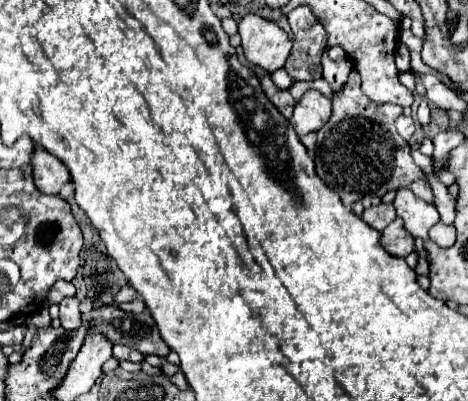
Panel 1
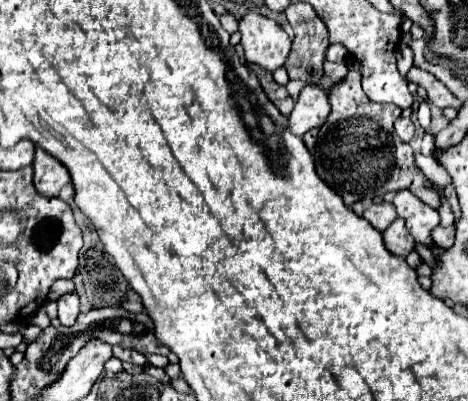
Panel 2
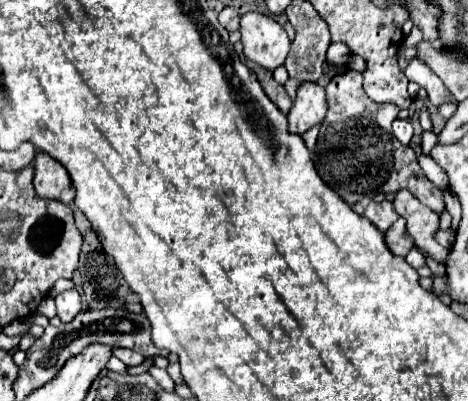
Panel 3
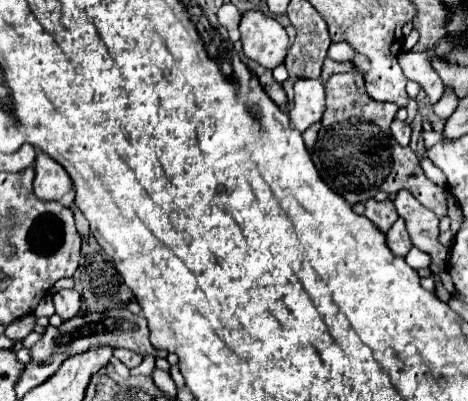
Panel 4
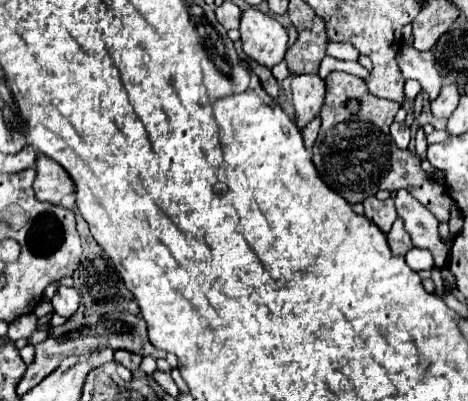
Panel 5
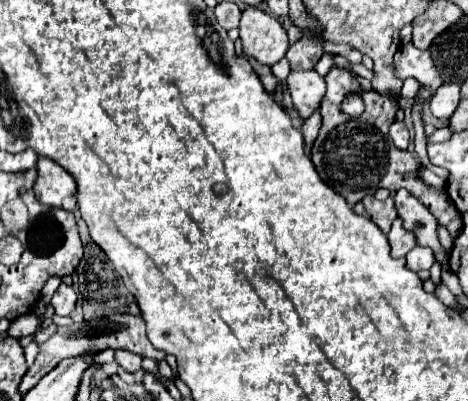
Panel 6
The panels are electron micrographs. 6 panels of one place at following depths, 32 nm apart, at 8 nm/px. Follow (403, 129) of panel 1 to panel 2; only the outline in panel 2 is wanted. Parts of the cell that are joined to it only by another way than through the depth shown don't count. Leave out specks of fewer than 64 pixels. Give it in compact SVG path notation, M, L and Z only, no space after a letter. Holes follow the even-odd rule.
M398 118L396 124L394 124L394 128L396 128L396 134L398 134L404 142L410 142L410 140L412 140L412 136L414 136L414 124L412 124L410 118Z

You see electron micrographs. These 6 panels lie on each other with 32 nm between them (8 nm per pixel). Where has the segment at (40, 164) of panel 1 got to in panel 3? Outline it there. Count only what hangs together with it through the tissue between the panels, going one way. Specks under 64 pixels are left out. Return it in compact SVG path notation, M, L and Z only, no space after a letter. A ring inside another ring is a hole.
M42 150L36 152L34 170L34 188L42 198L60 198L60 192L72 184L66 168Z

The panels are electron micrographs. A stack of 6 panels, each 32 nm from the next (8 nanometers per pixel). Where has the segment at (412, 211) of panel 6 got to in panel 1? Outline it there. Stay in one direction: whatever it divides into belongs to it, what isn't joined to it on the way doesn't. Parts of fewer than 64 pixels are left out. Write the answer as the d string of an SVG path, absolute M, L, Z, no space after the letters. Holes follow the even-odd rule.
M406 188L396 192L394 198L394 208L398 218L404 220L404 228L414 236L414 238L428 238L428 230L440 220L438 210L434 204L428 204L424 200L418 200L414 192L406 192Z

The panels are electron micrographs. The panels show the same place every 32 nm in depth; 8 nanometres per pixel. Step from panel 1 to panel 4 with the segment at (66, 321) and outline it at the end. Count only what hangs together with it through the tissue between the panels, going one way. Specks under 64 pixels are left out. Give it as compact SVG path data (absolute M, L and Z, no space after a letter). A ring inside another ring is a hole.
M60 290L54 294L56 314L66 322L72 320L80 312L80 294L76 290Z

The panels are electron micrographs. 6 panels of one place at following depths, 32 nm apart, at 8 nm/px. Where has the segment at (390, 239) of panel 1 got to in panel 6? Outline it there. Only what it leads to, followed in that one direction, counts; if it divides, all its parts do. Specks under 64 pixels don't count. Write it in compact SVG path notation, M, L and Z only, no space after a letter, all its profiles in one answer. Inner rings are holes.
M400 218L392 224L392 230L388 232L388 240L390 240L390 246L392 246L392 256L394 258L406 256L406 252L416 246L416 240L412 238L412 234L408 230L404 230Z

